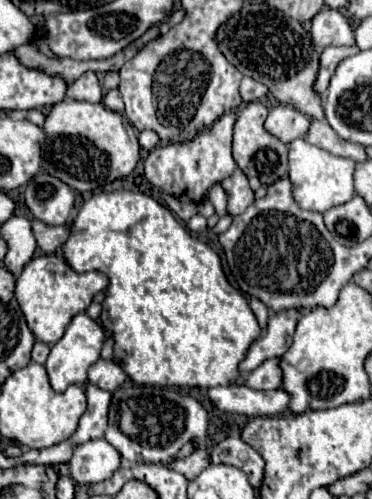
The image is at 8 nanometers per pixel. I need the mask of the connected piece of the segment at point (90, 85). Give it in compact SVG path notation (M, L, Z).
M94 72L82 74L74 84L68 86L66 96L72 100L84 100L84 102L100 104L102 102L102 88L100 88L96 74Z

